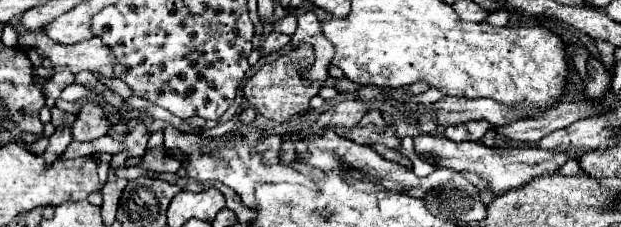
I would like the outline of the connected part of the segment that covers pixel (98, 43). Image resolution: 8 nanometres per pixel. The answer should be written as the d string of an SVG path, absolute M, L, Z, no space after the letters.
M26 33L18 38L20 47L36 47L42 55L48 55L54 71L70 71L72 75L80 71L96 71L106 79L114 79L116 57L112 49L100 39L92 37L76 45L64 45L52 41L44 33Z

